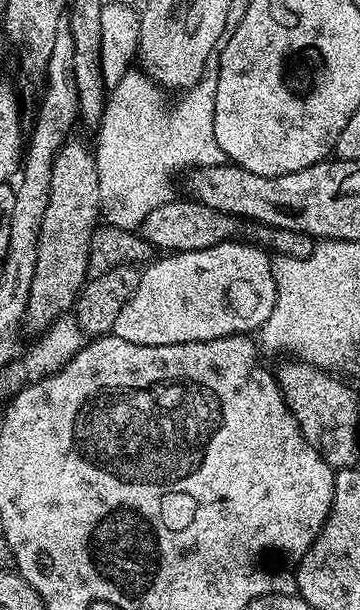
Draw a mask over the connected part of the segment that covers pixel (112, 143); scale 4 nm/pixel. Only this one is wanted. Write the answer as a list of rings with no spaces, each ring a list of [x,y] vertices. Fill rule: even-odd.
[[[216,58],[209,59],[201,80],[184,92],[170,111],[164,107],[162,88],[144,70],[130,69],[111,89],[95,142],[101,213],[108,226],[124,231],[140,228],[151,209],[174,198],[173,171],[226,162],[219,141],[215,141],[217,65]]]

